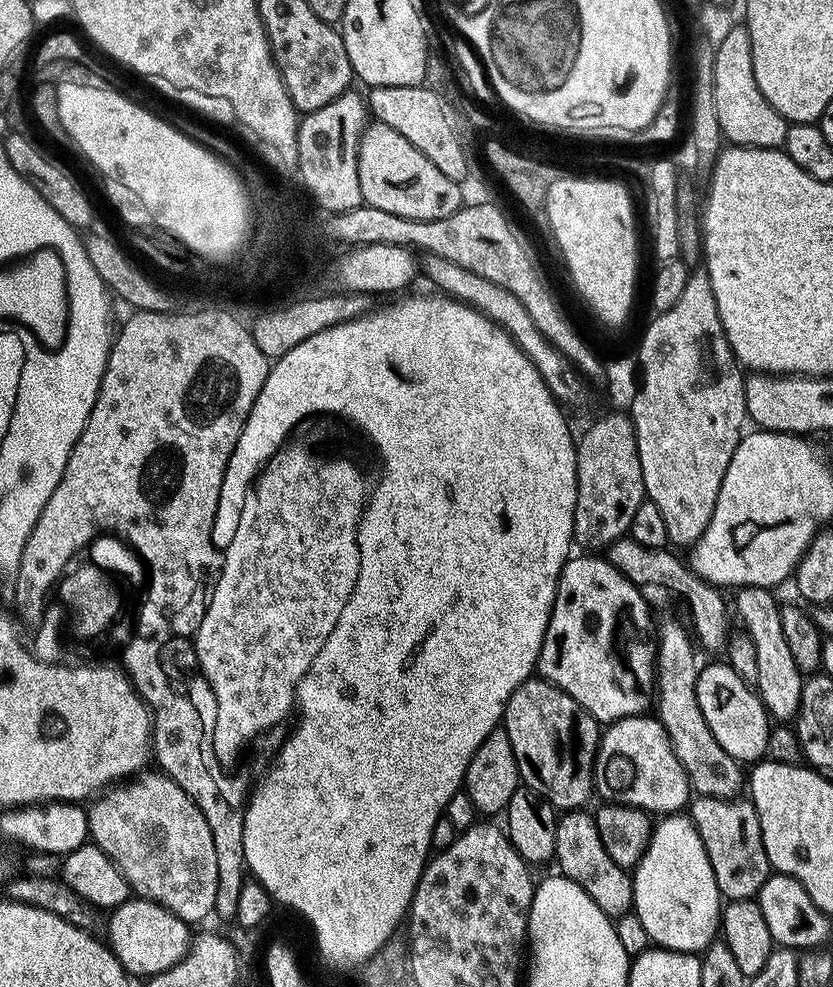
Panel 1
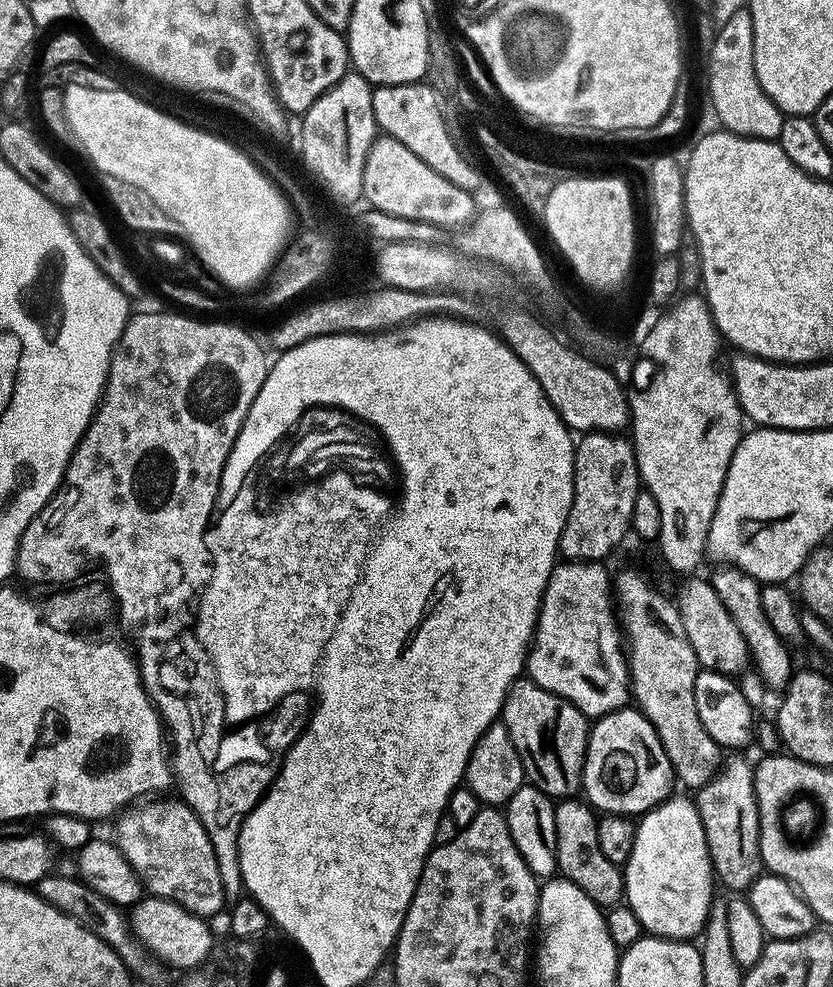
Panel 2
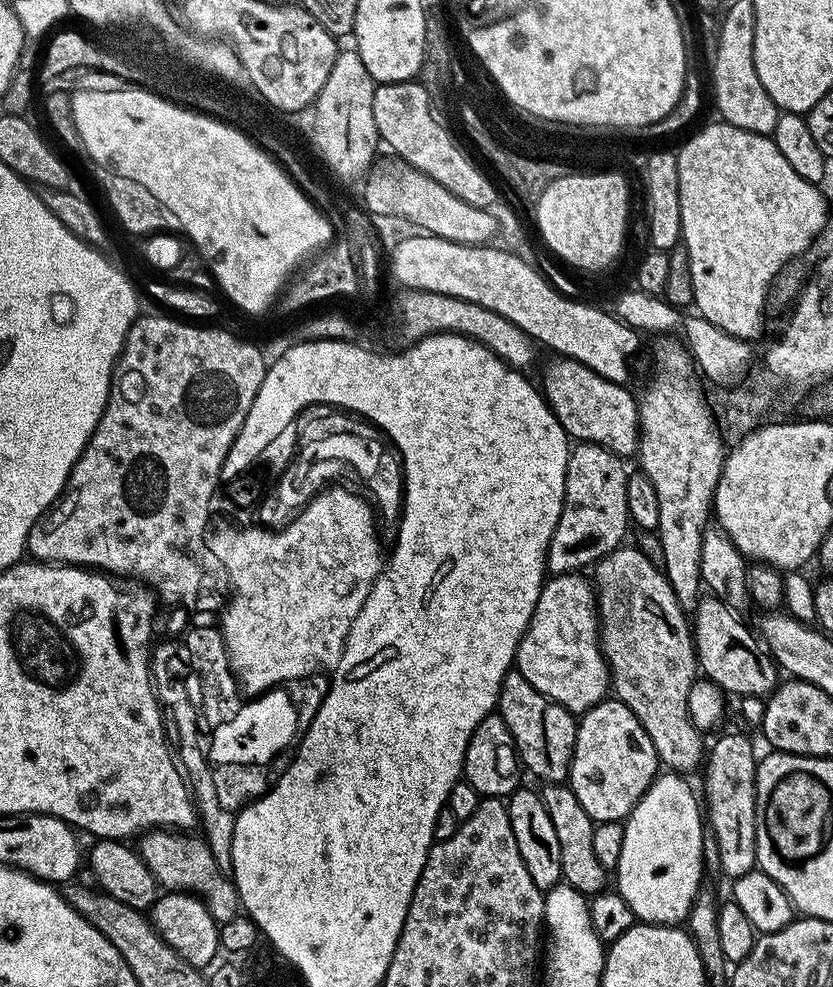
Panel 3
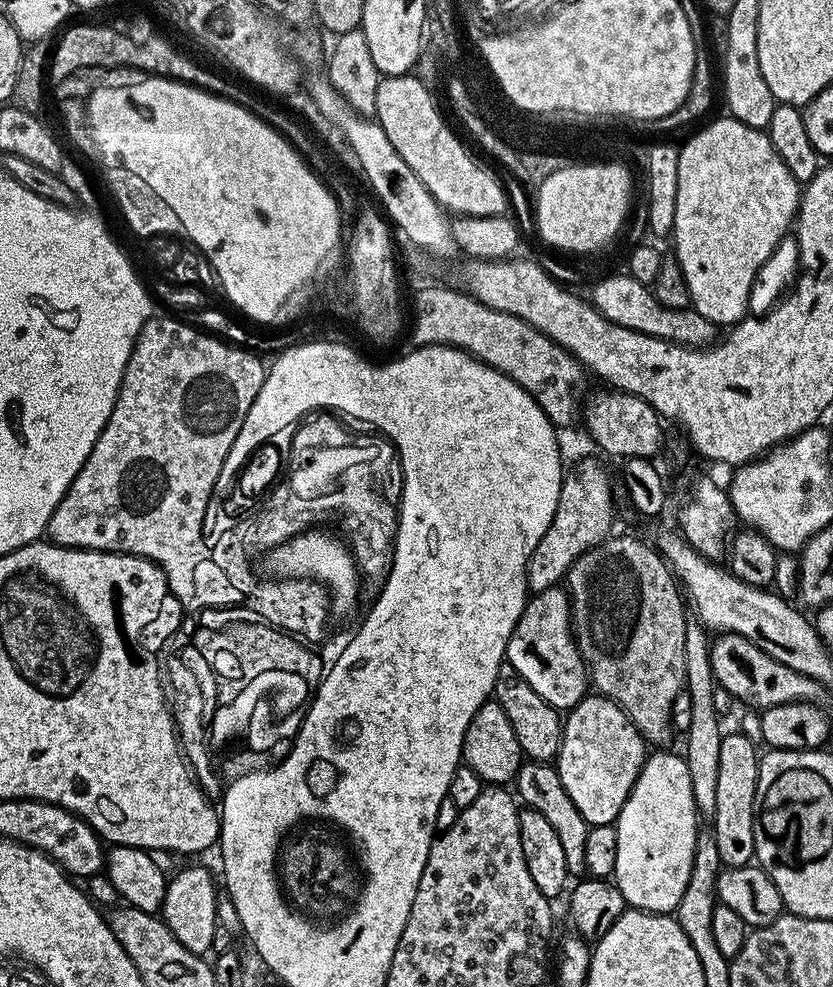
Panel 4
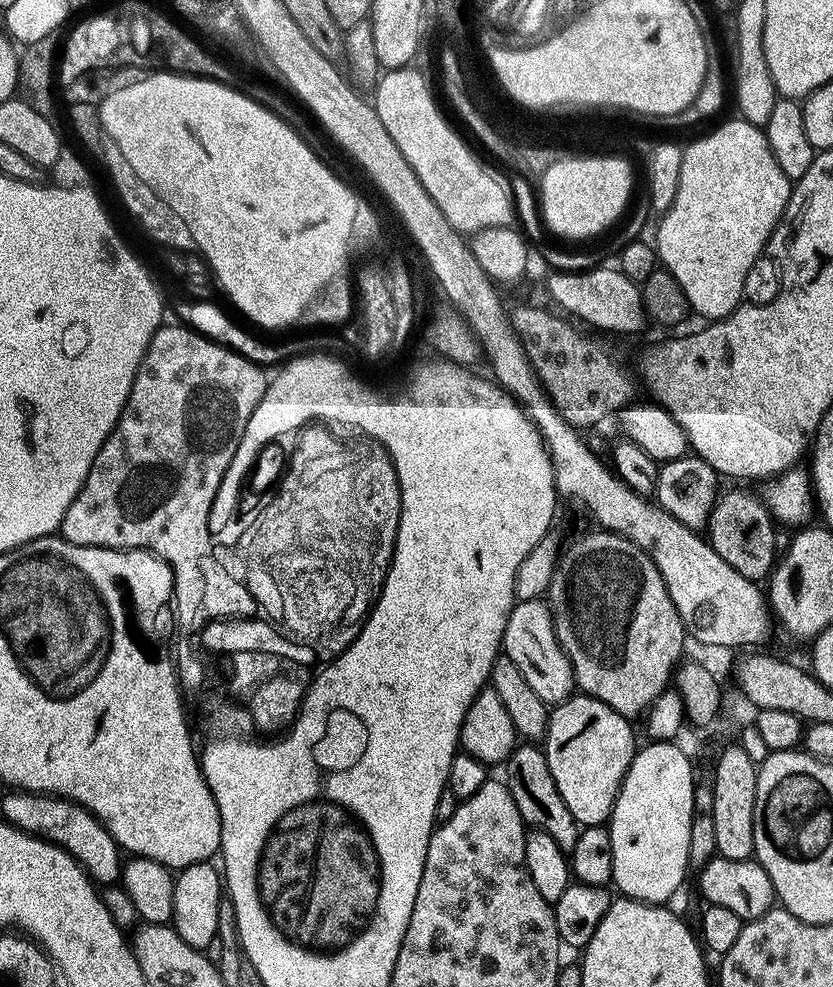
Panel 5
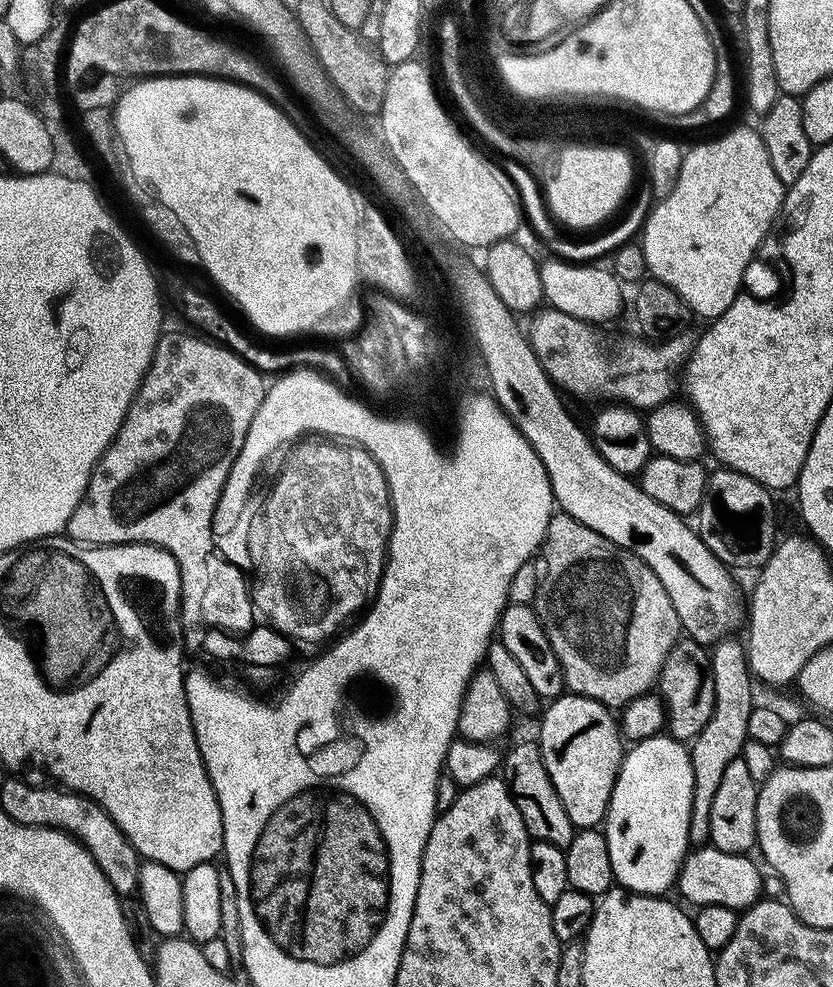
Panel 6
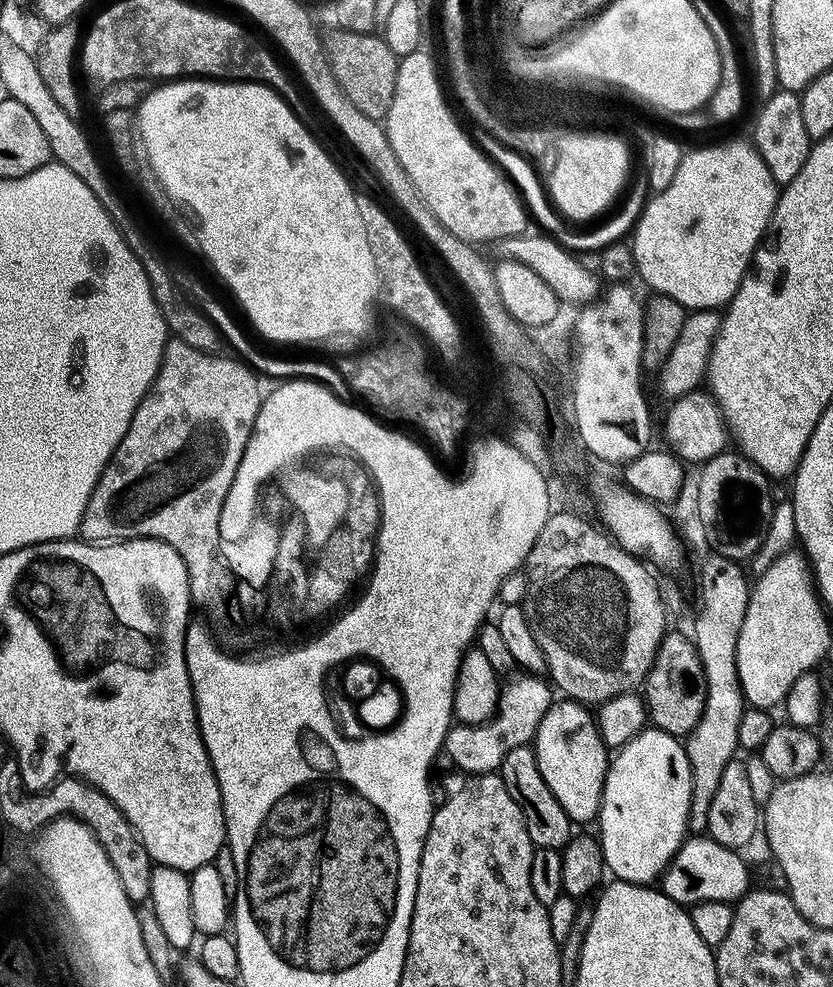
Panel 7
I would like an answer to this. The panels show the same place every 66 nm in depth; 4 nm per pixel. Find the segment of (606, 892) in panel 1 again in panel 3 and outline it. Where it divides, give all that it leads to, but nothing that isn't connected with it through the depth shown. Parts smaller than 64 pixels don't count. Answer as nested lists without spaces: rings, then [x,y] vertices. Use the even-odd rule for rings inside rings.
[[[552,782],[543,789],[544,805],[550,814],[550,822],[554,822],[554,830],[558,830],[558,846],[562,854],[562,880],[574,890],[578,890],[585,898],[591,898],[605,891],[609,883],[609,873],[594,858],[594,842],[592,841],[592,829],[594,821],[588,817],[586,810],[582,810],[582,802],[572,789],[560,782]]]

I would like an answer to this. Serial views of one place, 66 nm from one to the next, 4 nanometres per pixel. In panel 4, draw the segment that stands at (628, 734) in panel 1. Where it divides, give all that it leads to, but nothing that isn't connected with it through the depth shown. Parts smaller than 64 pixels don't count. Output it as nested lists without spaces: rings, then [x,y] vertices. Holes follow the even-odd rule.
[[[585,695],[563,717],[560,748],[556,751],[554,767],[566,794],[570,794],[570,802],[574,802],[589,826],[615,825],[620,816],[620,808],[630,791],[620,773],[620,743],[630,743],[632,736],[634,729],[628,716],[607,696]]]

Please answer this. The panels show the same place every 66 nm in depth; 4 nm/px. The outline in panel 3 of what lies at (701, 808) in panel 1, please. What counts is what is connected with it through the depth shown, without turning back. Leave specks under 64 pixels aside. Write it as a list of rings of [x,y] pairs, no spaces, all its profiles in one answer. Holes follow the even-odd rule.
[[[728,732],[725,736],[720,736],[716,740],[716,745],[711,745],[710,751],[706,756],[706,768],[708,764],[708,774],[706,773],[706,781],[703,792],[703,799],[706,801],[706,820],[710,825],[710,832],[716,835],[716,848],[720,851],[720,868],[729,878],[745,876],[748,872],[756,868],[756,765],[758,756],[752,753],[752,744],[740,732]]]

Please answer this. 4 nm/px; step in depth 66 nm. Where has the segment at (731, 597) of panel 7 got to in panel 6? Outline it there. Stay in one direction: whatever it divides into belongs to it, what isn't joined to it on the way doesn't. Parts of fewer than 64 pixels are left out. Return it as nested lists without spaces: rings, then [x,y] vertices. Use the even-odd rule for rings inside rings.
[[[727,636],[713,645],[710,652],[710,668],[716,688],[715,711],[704,730],[691,743],[689,756],[694,774],[692,791],[690,830],[688,843],[693,847],[703,847],[709,841],[710,807],[715,791],[722,782],[723,771],[730,761],[737,759],[747,745],[749,715],[752,713],[752,684],[754,680],[748,667],[745,645]]]

